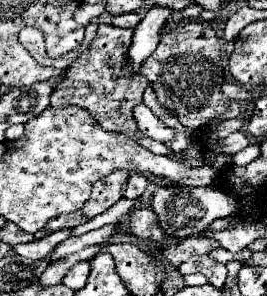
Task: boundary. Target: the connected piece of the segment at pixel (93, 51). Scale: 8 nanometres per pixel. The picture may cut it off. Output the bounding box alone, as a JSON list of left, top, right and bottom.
[51,25,147,139]

